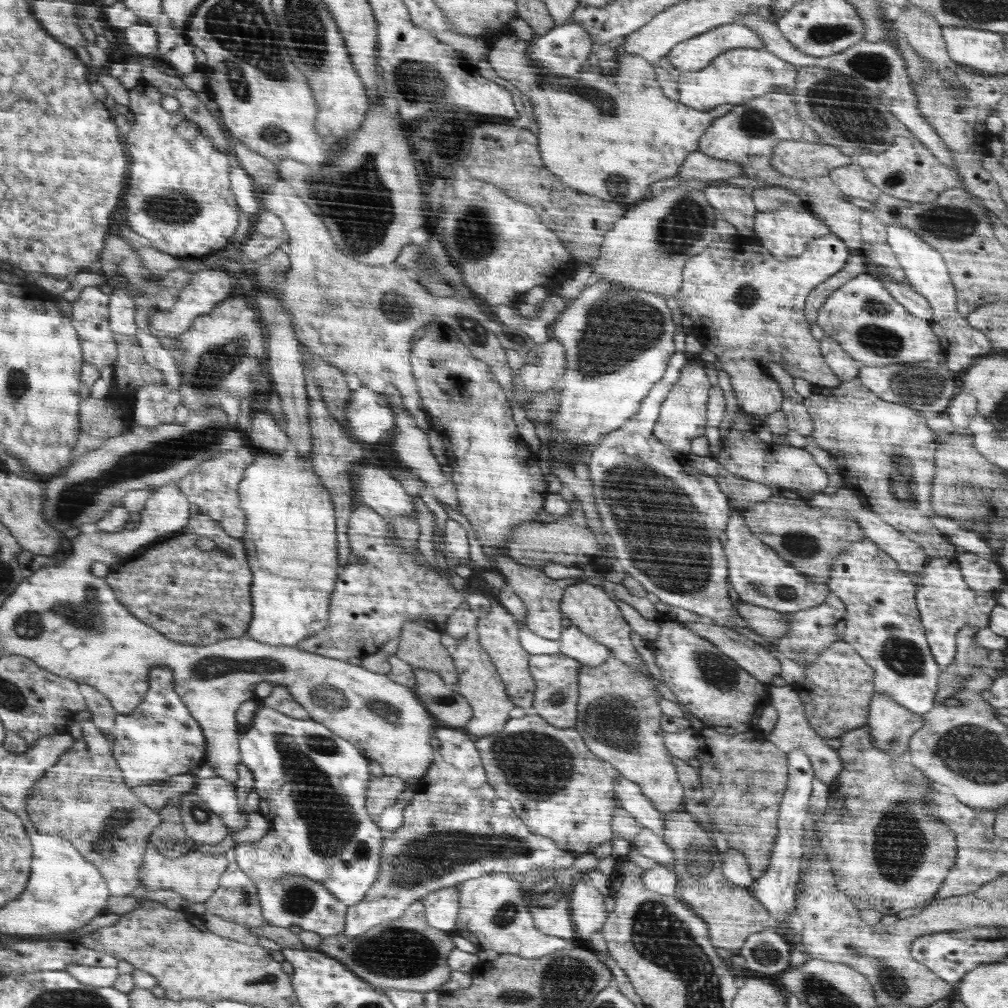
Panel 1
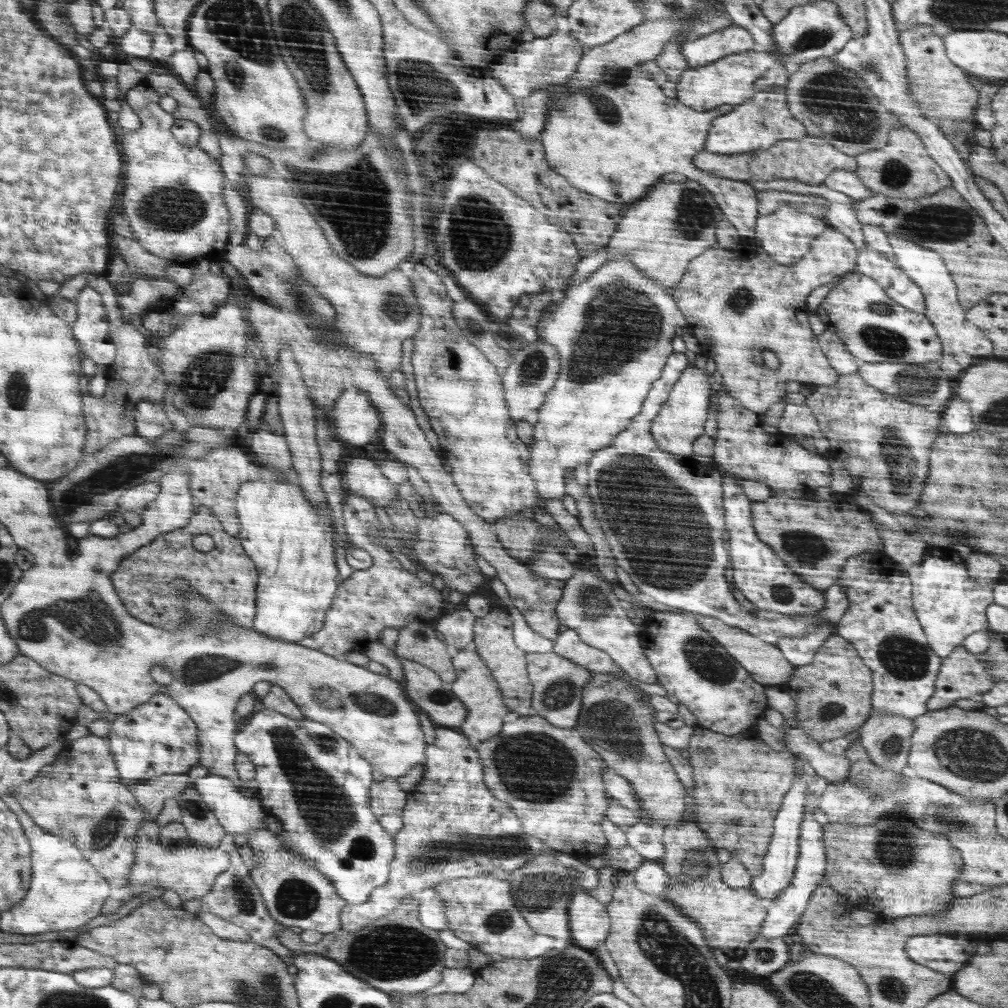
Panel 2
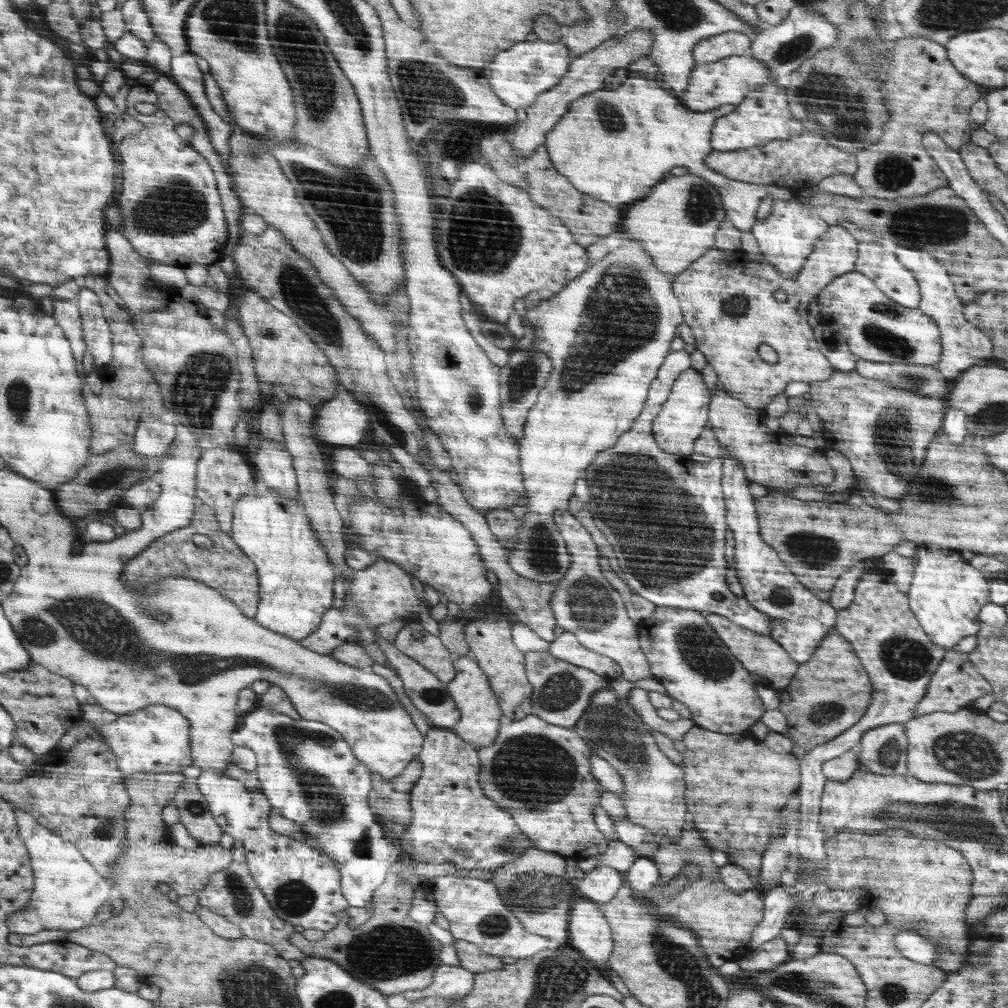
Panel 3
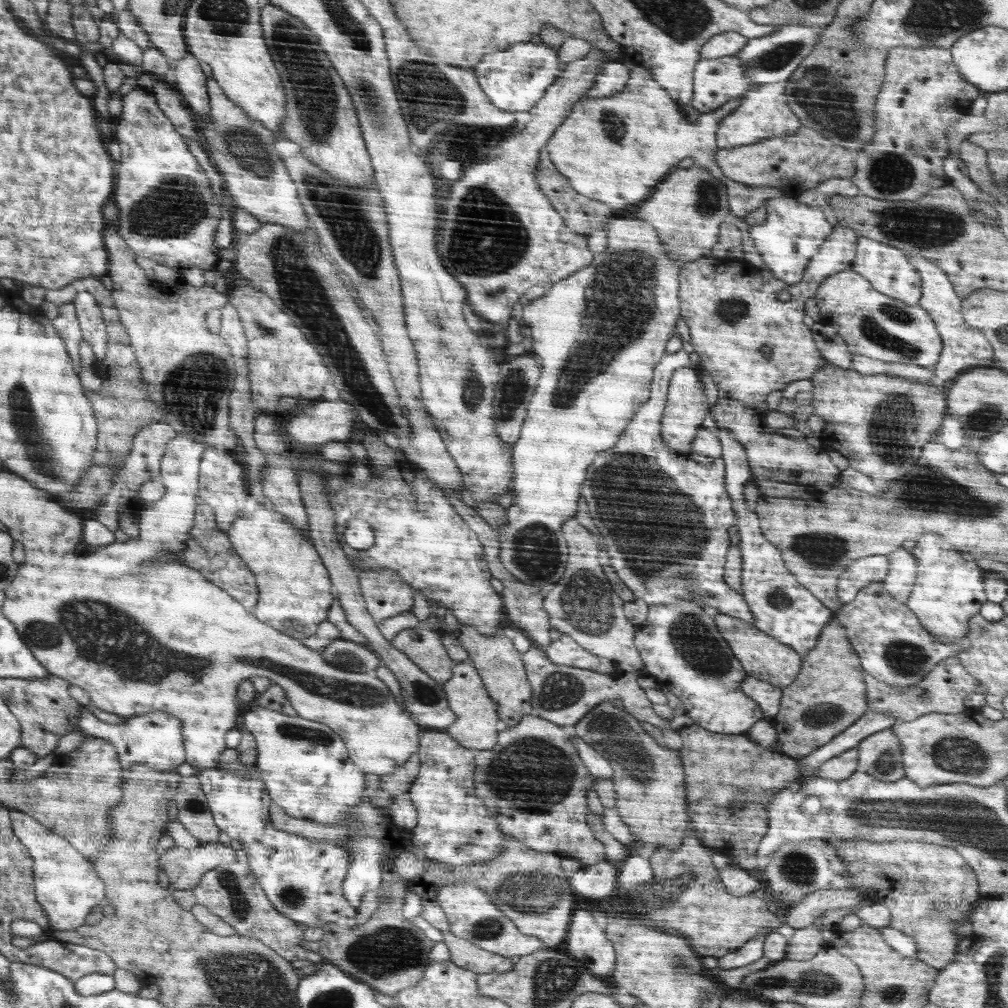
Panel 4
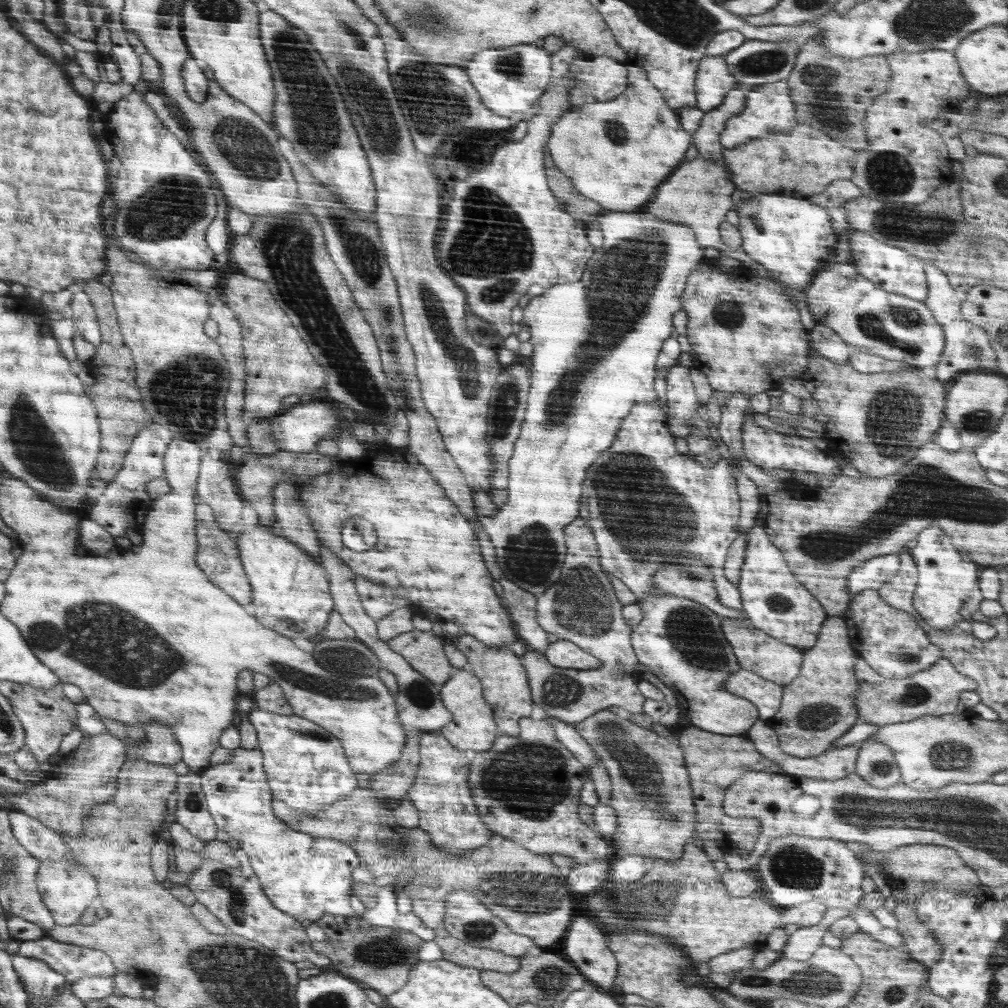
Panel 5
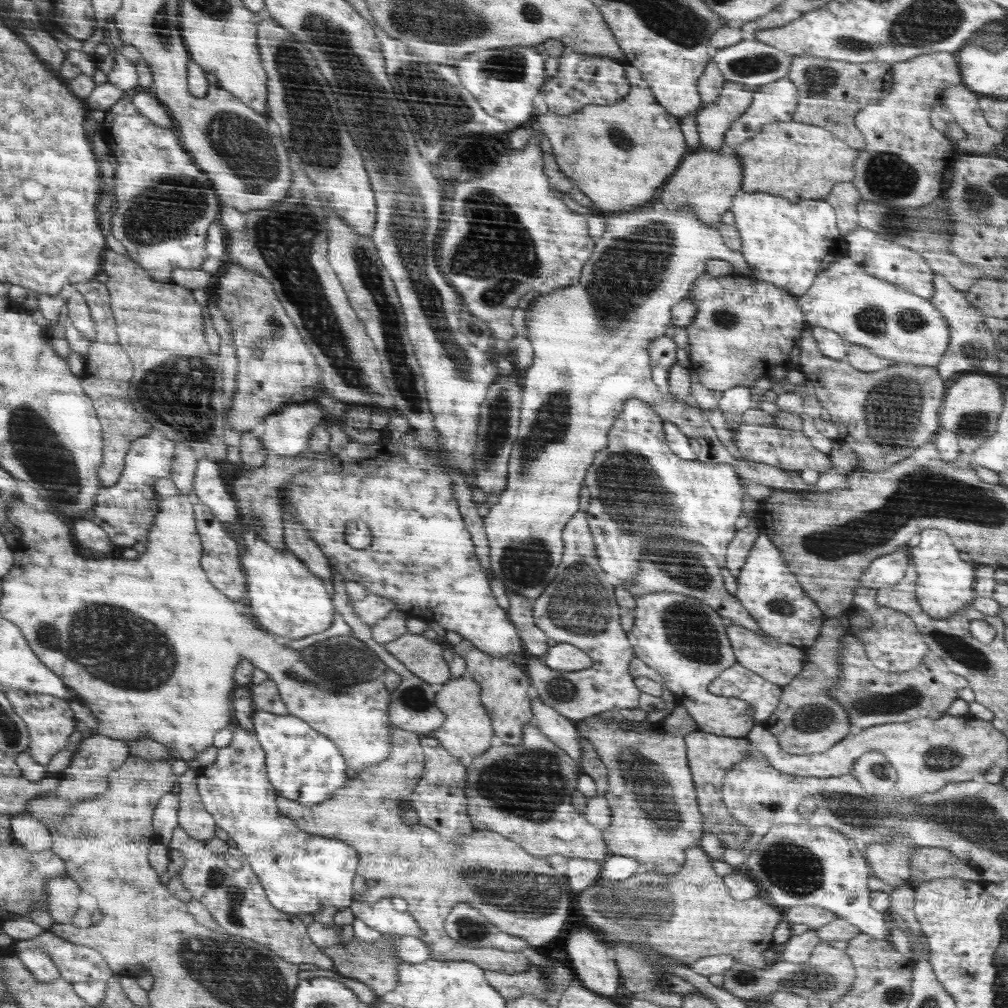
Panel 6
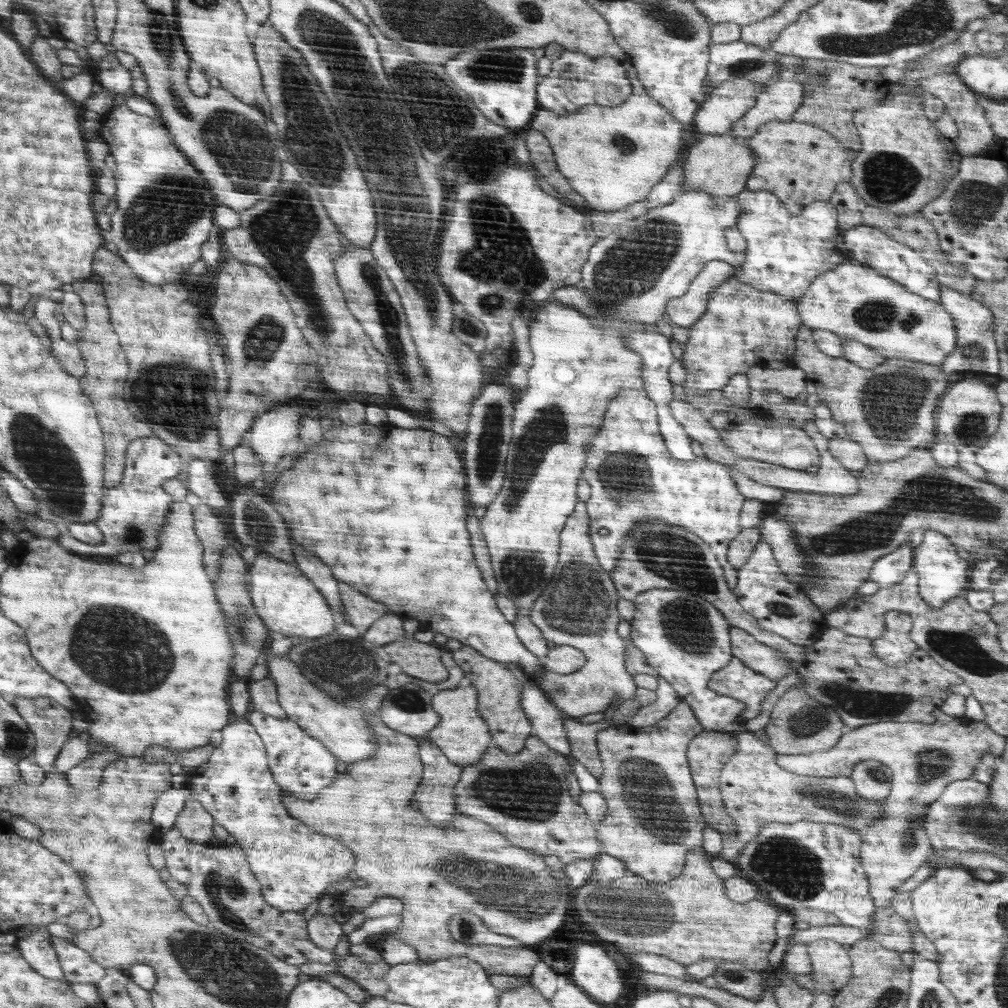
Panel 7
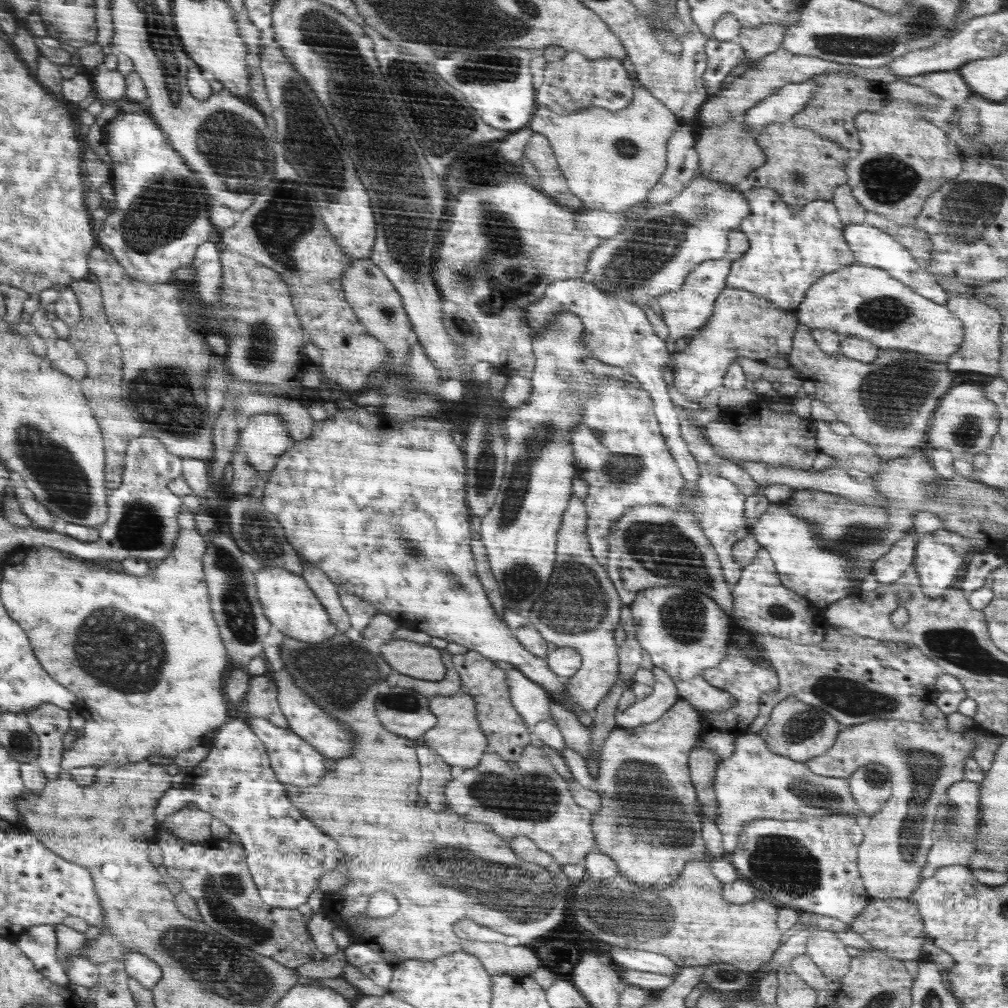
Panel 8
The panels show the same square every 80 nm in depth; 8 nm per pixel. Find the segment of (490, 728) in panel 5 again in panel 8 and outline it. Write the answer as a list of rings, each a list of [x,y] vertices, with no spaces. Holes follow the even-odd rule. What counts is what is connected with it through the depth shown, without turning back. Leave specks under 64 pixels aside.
[[[466,692],[453,694],[450,697],[430,698],[430,709],[435,713],[438,724],[434,729],[423,733],[419,743],[432,747],[451,768],[457,770],[472,769],[479,766],[482,754],[489,745],[487,735],[479,725],[475,713],[475,699]]]

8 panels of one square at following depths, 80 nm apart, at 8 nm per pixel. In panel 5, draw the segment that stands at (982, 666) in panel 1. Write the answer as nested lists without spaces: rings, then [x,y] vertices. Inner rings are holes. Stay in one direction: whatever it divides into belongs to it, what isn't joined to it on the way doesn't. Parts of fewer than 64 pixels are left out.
[[[855,651],[857,664],[855,674],[859,680],[859,688],[855,698],[855,706],[859,710],[859,718],[875,725],[890,725],[910,722],[924,715],[942,716],[956,712],[960,702],[960,694],[966,690],[976,690],[977,682],[969,676],[959,673],[947,658],[941,658],[928,670],[913,674],[909,678],[884,678],[880,676]]]

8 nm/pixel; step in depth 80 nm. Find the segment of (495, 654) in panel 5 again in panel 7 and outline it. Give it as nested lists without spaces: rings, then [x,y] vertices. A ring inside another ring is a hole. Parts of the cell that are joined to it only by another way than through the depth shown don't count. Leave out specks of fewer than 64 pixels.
[[[462,645],[458,650],[453,650],[452,654],[455,654],[456,662],[464,670],[467,683],[477,690],[480,714],[493,732],[493,739],[496,739],[494,746],[509,755],[520,752],[530,734],[531,720],[521,705],[521,694],[525,688],[522,684],[526,682],[526,676],[522,676],[522,680],[516,680],[516,676],[508,668],[504,668],[494,659],[490,660],[471,646]]]

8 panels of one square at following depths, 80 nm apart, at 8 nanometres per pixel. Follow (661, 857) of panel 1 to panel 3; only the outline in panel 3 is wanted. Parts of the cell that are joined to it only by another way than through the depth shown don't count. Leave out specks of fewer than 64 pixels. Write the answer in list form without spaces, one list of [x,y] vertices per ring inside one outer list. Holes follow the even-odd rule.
[[[614,820],[617,840],[631,846],[640,857],[651,857],[659,848],[659,836],[642,825],[625,820]]]

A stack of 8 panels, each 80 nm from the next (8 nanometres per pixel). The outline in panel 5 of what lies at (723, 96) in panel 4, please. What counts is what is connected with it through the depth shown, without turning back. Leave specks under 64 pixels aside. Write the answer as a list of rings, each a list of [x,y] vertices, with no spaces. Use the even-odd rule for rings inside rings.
[[[706,56],[700,62],[695,80],[695,93],[698,99],[695,107],[703,112],[718,108],[728,97],[729,92],[740,85],[739,80],[728,72],[724,60],[723,56]]]

